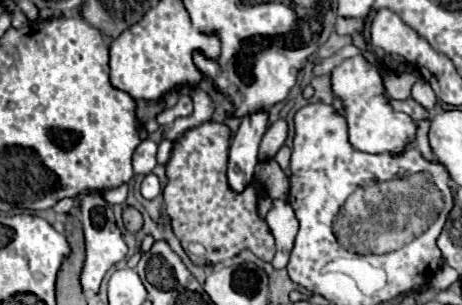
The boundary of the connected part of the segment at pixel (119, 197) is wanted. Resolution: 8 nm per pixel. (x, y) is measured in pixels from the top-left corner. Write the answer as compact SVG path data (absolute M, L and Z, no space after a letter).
M123 184L123 186L115 188L115 190L105 192L105 200L107 200L109 204L125 204L125 200L127 200L127 186Z

